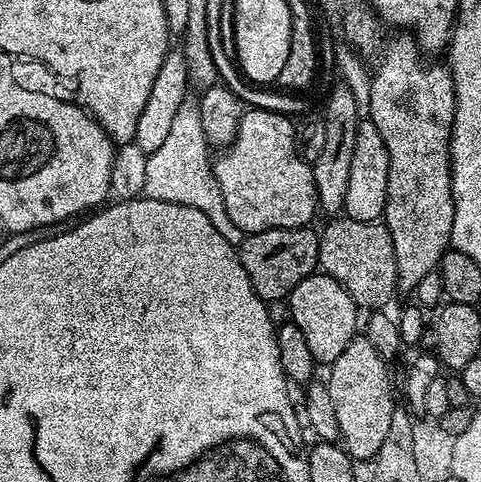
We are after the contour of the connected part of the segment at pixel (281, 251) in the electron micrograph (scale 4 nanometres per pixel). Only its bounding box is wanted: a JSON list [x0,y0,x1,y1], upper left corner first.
[237,226,319,304]

